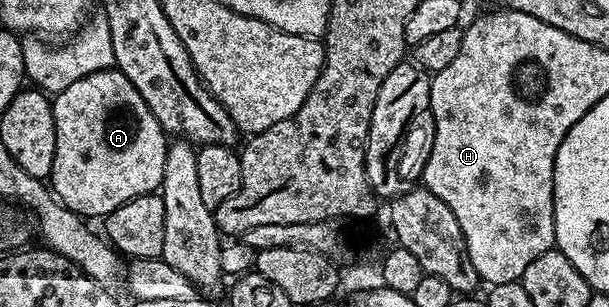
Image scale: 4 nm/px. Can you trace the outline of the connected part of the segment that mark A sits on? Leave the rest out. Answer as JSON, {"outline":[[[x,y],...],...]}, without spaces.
{"outline":[[[116,68],[75,80],[52,99],[55,160],[51,190],[62,206],[86,219],[115,212],[135,196],[152,194],[163,180],[167,135],[143,96]]]}

